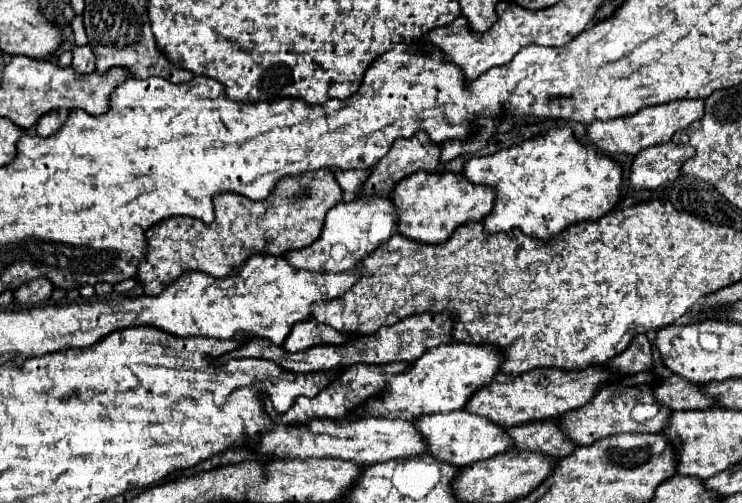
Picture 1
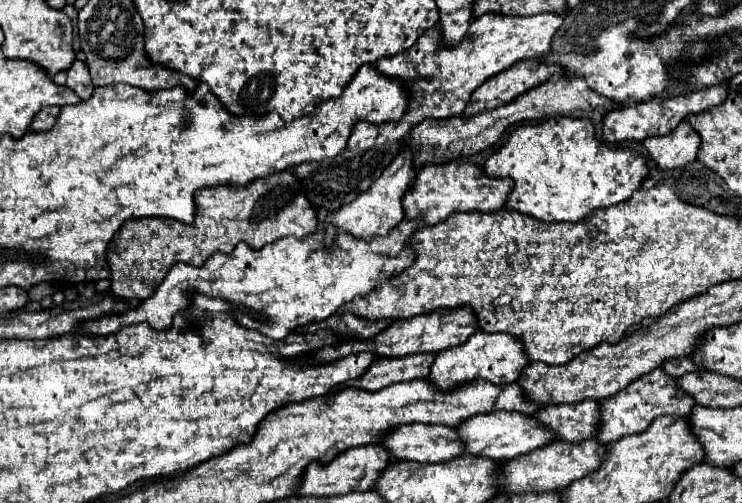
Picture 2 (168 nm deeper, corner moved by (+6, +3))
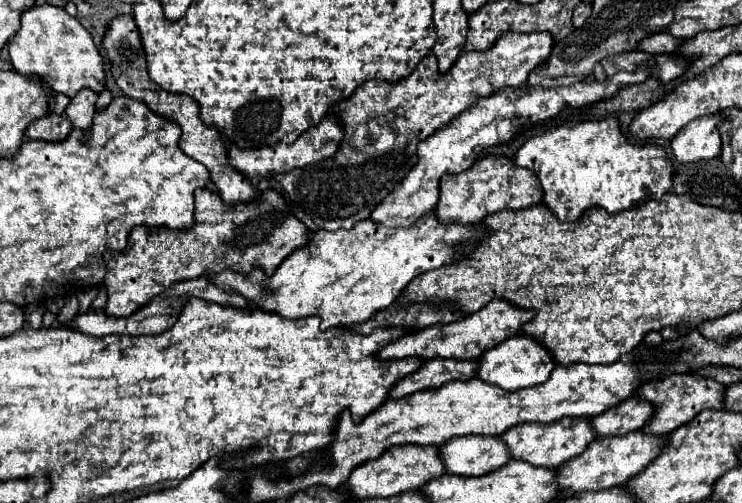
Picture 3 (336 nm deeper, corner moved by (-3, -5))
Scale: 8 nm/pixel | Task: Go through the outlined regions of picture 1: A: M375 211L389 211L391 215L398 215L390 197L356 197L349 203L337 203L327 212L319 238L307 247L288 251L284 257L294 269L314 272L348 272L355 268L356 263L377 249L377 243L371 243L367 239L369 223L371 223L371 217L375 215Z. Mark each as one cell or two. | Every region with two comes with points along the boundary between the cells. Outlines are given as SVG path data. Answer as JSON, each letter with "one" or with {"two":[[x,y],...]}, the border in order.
{"A":"one"}

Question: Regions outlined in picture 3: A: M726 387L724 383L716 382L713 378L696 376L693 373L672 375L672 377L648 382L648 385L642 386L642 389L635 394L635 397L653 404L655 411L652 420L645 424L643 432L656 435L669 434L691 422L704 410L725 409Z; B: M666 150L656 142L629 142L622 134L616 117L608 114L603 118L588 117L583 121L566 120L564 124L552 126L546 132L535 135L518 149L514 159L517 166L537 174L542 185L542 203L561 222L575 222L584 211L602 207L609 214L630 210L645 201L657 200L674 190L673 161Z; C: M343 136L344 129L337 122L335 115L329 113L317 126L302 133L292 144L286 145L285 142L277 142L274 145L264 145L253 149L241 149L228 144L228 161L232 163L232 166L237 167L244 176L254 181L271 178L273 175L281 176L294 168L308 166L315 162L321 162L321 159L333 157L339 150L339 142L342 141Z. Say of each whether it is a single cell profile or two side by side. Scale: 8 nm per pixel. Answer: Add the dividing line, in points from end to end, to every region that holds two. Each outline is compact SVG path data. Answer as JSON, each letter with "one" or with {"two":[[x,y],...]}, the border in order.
{"A":"one","B":"one","C":"one"}

